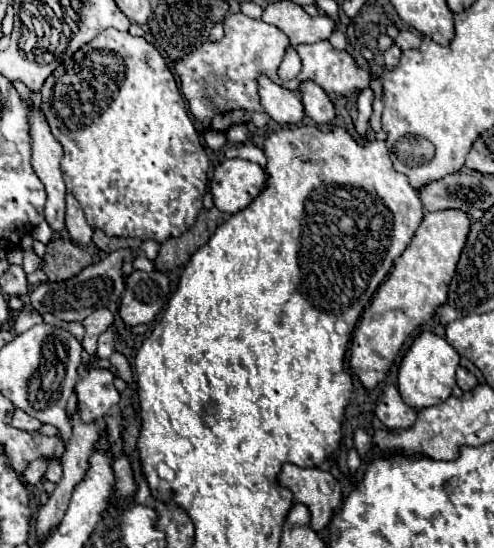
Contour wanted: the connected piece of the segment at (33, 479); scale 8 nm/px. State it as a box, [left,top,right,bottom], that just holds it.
[23,459,49,485]

